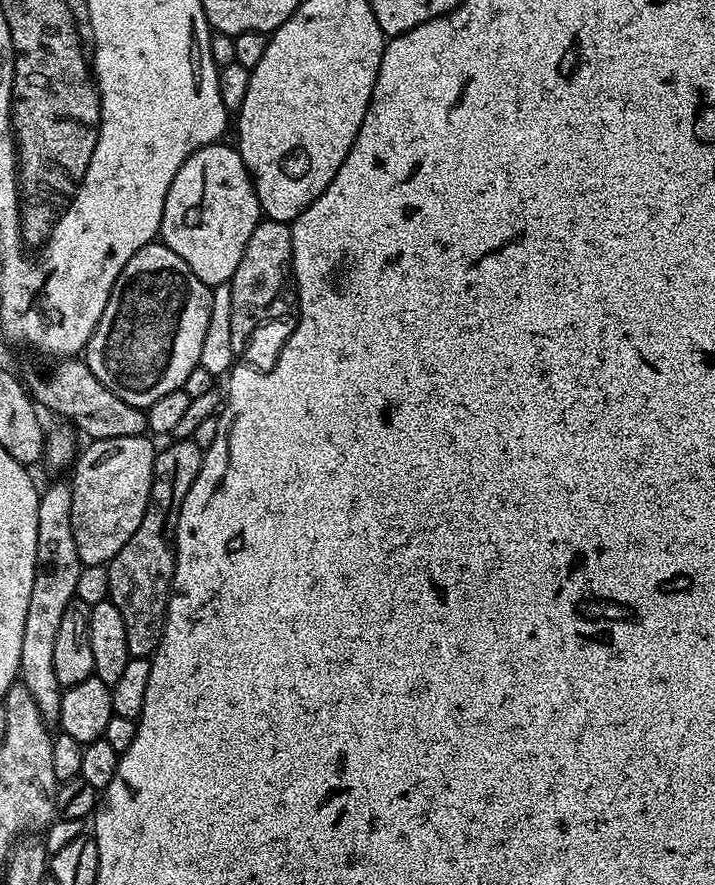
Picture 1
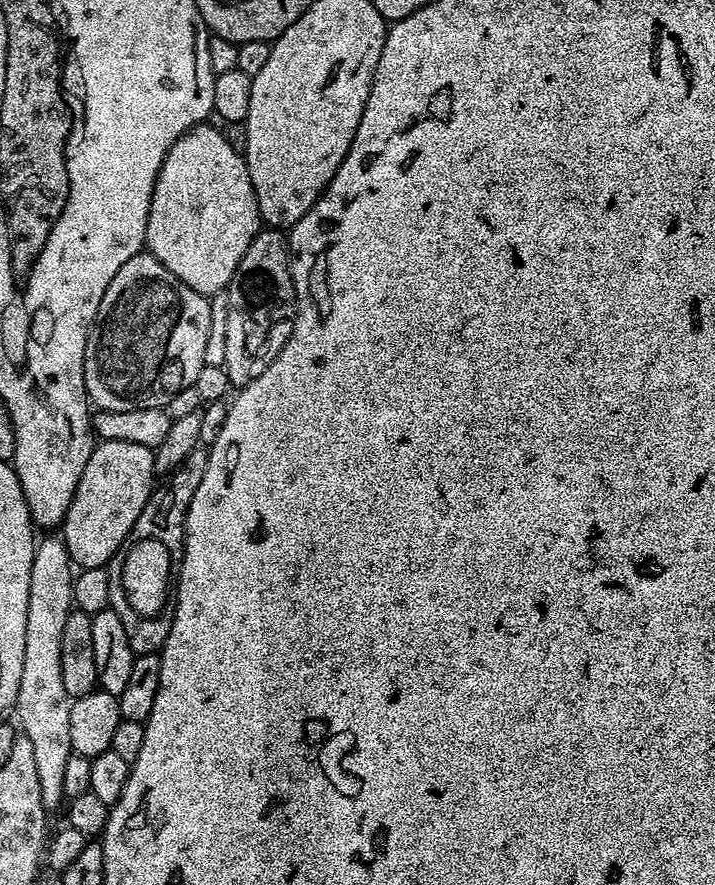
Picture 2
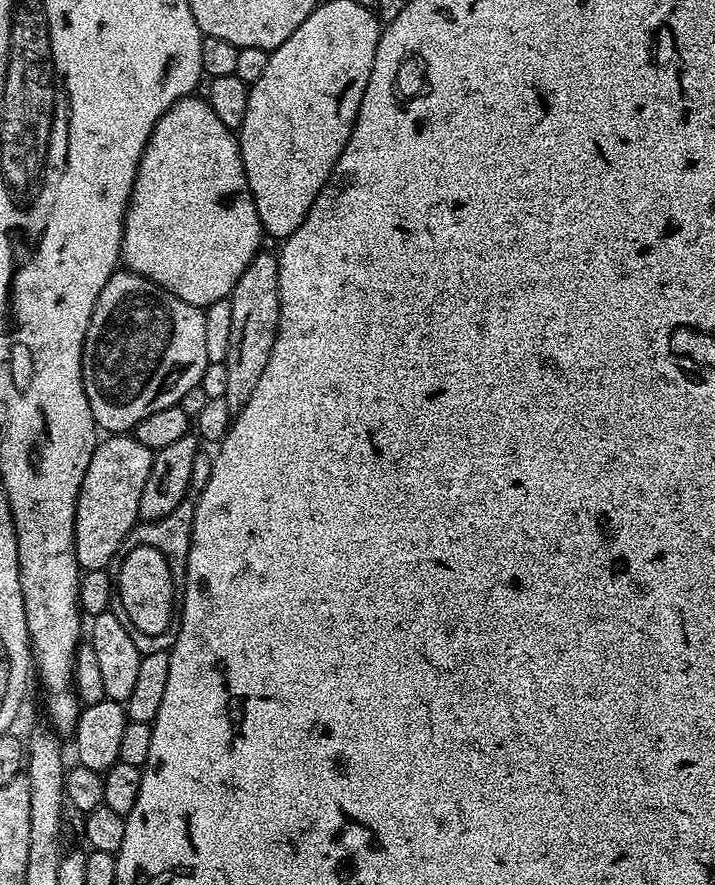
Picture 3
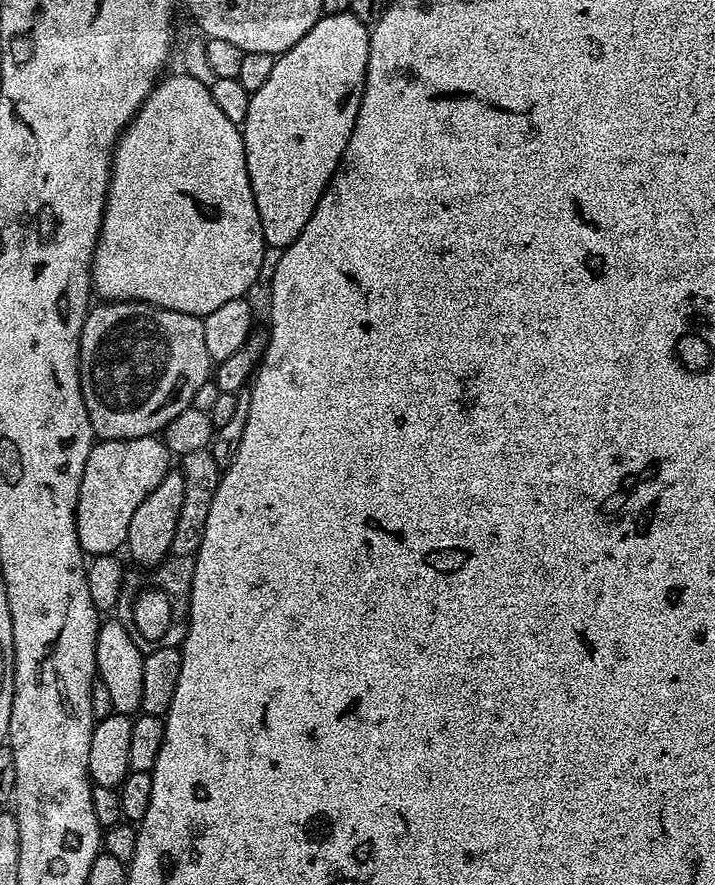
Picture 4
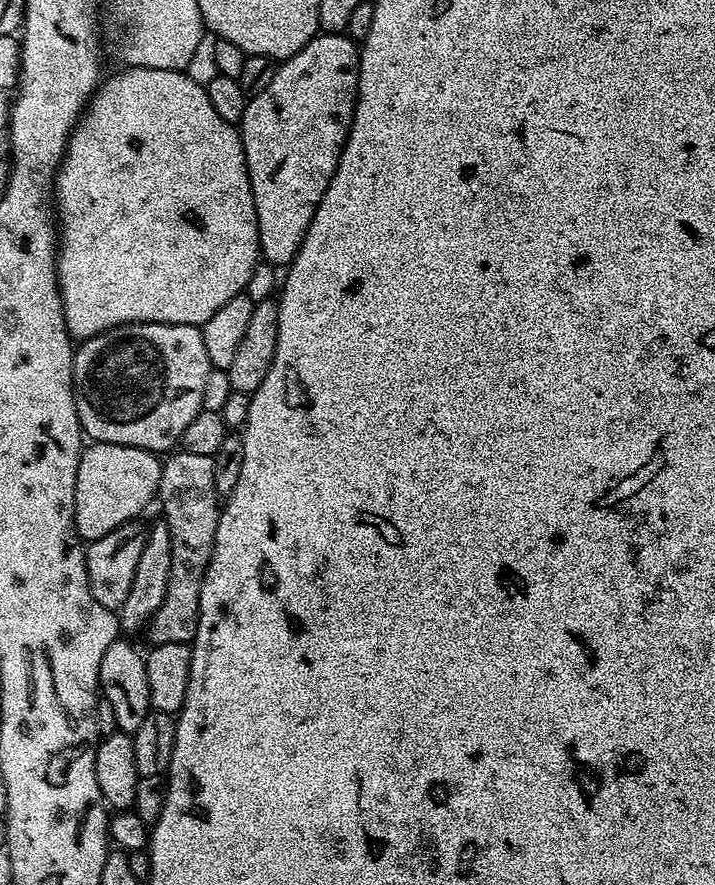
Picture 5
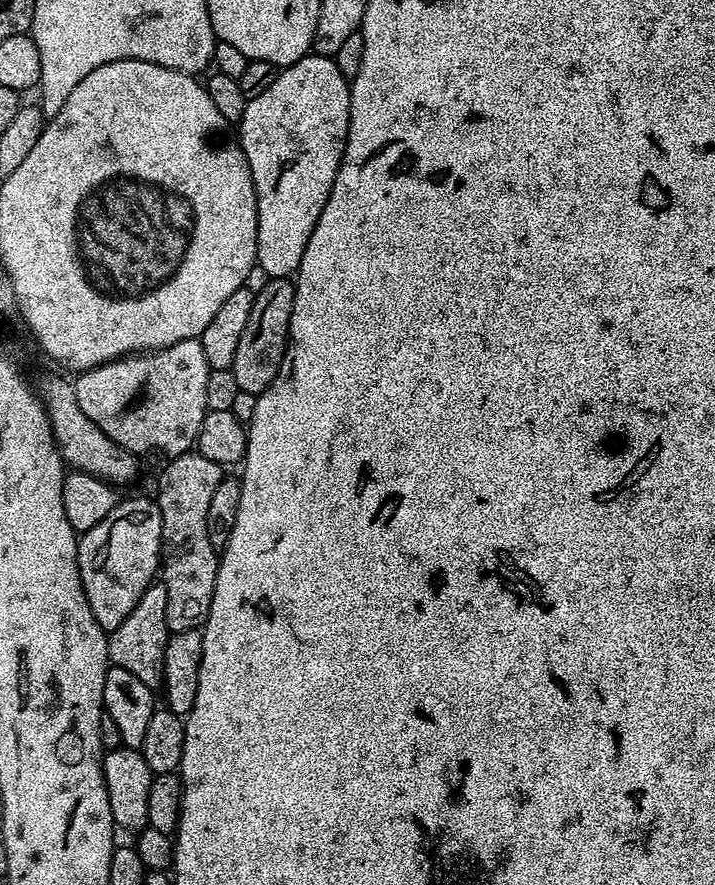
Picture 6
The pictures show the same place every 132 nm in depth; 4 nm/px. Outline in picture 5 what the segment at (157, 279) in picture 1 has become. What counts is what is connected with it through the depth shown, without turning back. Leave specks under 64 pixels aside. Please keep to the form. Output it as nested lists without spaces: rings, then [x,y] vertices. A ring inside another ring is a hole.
[[[119,324],[116,328],[108,328],[96,336],[89,336],[84,344],[75,349],[72,361],[72,390],[76,393],[76,409],[80,419],[83,435],[89,441],[101,444],[121,444],[144,448],[148,452],[168,454],[179,445],[182,434],[190,422],[202,410],[202,389],[206,383],[206,374],[213,370],[210,358],[206,354],[206,342],[202,342],[202,331],[194,324]]]

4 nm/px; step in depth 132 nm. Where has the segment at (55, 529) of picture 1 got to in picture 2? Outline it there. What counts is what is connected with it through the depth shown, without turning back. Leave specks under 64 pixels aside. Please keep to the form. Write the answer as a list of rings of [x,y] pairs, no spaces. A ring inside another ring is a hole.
[[[48,534],[39,541],[30,566],[30,590],[26,606],[26,650],[22,654],[22,678],[14,705],[20,715],[18,728],[33,744],[38,769],[38,786],[42,786],[44,807],[55,810],[65,799],[62,778],[66,761],[74,755],[70,742],[70,706],[73,697],[66,694],[62,682],[62,630],[72,611],[74,565],[60,534]]]

